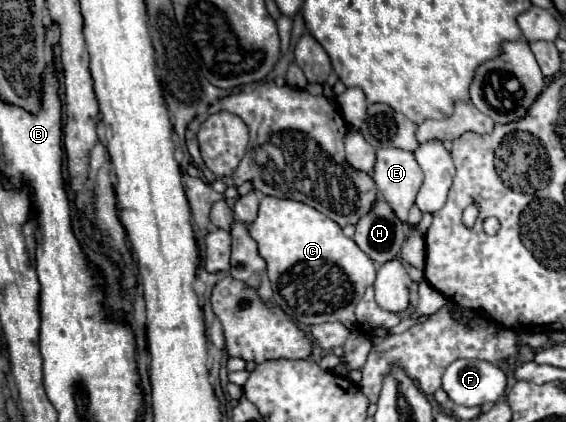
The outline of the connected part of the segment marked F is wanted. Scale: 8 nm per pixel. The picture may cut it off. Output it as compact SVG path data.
M455 360L443 374L443 390L459 406L497 402L505 386L503 370L483 360Z

